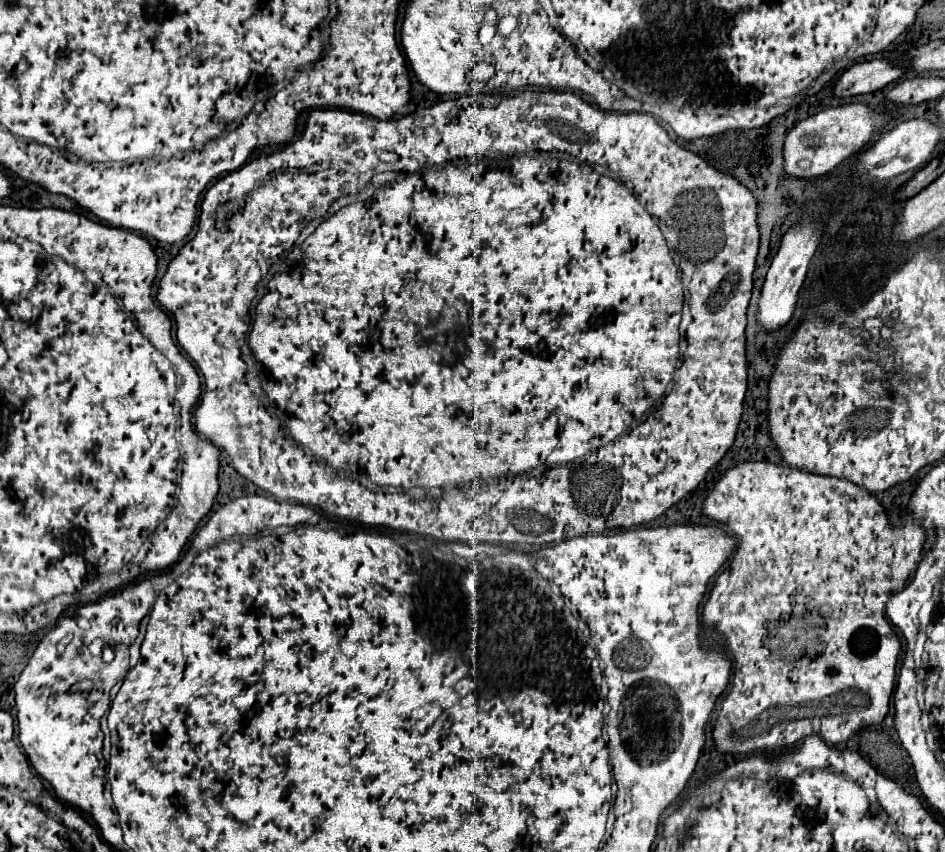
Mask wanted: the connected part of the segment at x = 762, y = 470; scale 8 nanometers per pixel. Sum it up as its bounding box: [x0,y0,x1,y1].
[704,461,926,755]

